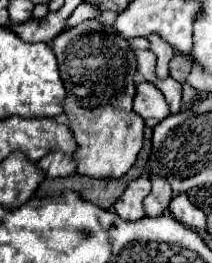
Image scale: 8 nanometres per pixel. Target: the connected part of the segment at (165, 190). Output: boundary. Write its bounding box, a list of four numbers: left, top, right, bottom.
[144,172,172,216]

